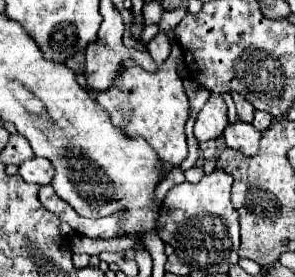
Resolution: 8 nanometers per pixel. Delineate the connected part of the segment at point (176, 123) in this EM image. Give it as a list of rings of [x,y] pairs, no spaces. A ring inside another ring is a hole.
[[[172,47],[170,57],[154,73],[144,71],[136,65],[122,67],[122,73],[116,75],[114,83],[106,91],[96,95],[96,103],[100,103],[110,113],[116,127],[120,127],[128,137],[148,139],[148,145],[156,151],[156,155],[170,165],[180,165],[188,155],[184,125],[188,121],[190,109],[182,79],[176,73],[180,59],[180,47]]]

